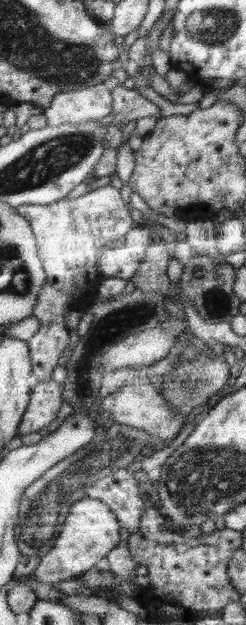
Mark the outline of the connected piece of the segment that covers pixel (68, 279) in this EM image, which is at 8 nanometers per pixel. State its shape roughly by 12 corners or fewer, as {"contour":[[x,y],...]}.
{"contour":[[112,185],[25,204],[51,284],[27,341],[49,380],[69,344],[67,306],[133,220]]}

